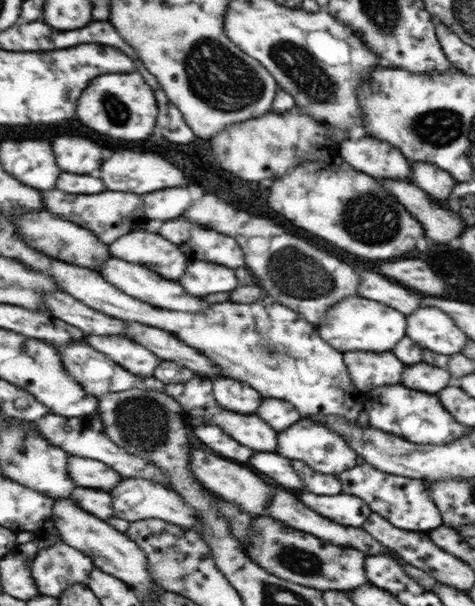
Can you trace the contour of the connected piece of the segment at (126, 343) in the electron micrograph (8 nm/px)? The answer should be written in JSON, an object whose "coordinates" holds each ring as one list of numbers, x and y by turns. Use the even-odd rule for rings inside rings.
{"coordinates":[[88,335,86,340,97,350,101,350,108,354,111,358,115,358,117,362,121,362,121,366,125,366,125,370,129,370,131,374,137,376,151,376,155,368,159,366,159,358,148,347,141,346,141,343,133,342,119,336,91,336]]}

